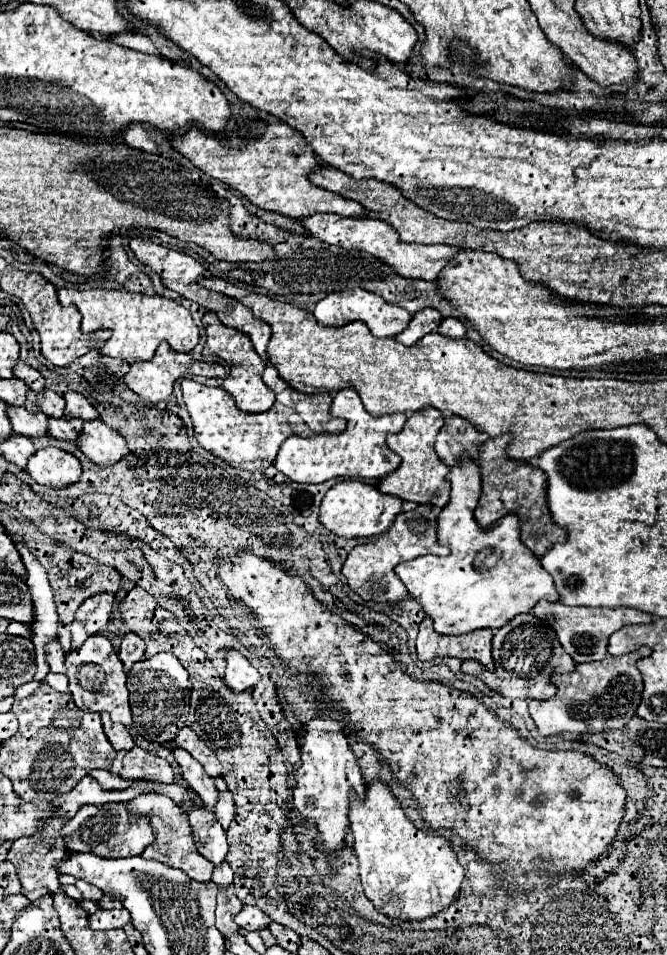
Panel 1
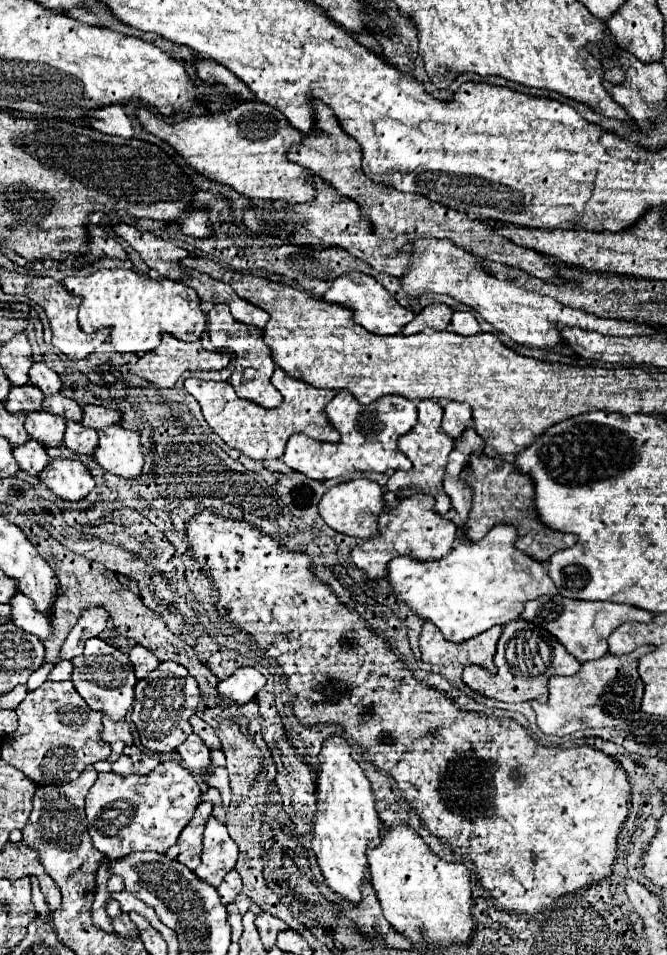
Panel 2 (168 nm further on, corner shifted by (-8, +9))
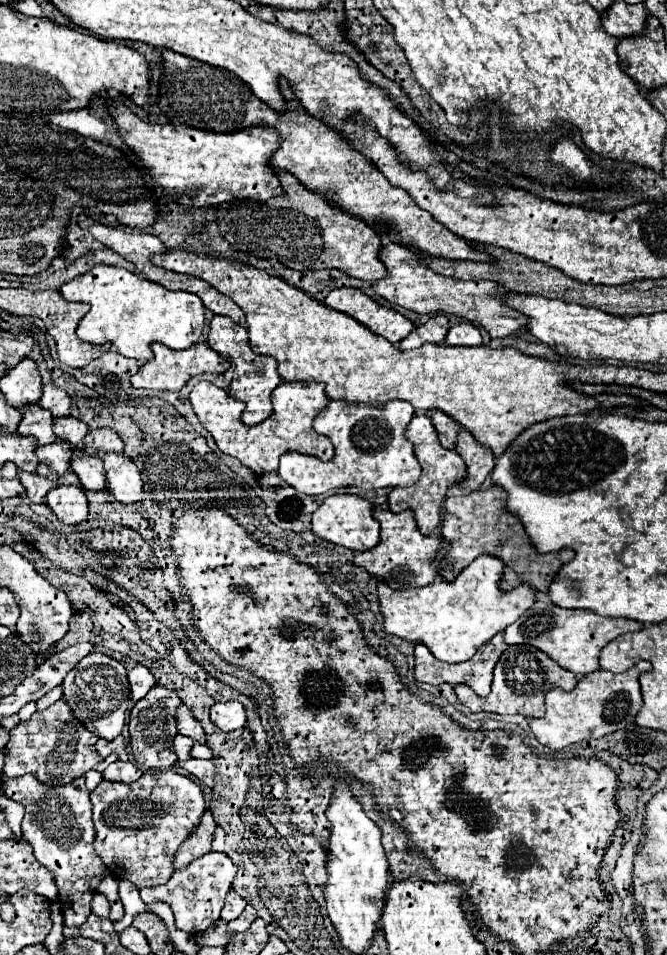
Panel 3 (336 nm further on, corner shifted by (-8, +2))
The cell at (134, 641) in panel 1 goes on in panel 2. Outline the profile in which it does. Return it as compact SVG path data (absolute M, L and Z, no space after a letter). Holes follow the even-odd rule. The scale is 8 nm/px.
M136 644L130 650L130 662L134 666L136 678L144 678L148 672L152 672L158 666L158 658L148 648L144 648L142 644Z

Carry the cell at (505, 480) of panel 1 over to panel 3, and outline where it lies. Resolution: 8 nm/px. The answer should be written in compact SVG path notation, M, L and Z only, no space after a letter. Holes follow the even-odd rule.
M488 487L488 489L474 491L470 495L448 497L444 501L440 537L450 543L450 551L444 551L440 557L434 555L434 561L440 559L438 573L444 577L444 581L450 581L456 579L460 571L464 571L478 555L494 555L504 563L504 577L500 581L502 591L510 591L526 583L534 591L546 593L560 567L574 559L574 551L562 549L558 553L540 555L532 547L522 523L514 515L508 515L506 509L502 509L504 501L506 501L506 493L500 487Z

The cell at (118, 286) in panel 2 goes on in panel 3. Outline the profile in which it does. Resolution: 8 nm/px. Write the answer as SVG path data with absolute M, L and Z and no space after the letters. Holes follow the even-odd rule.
M94 265L86 275L64 283L60 293L68 301L86 301L92 305L76 329L82 341L94 345L112 343L120 355L130 359L148 361L152 357L150 343L154 341L170 349L192 347L204 331L204 305L200 297L184 291L168 291L120 267Z

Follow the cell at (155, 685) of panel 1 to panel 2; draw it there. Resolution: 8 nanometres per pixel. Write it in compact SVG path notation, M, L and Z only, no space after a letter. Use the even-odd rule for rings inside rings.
M160 662L146 680L136 682L136 696L132 706L132 722L138 728L140 742L152 752L172 752L186 736L192 734L190 716L196 714L200 702L200 690L188 670L178 662Z

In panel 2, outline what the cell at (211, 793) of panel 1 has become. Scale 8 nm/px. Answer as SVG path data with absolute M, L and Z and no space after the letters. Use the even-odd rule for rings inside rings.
M190 734L176 750L192 774L196 776L210 774L210 764L212 764L210 750L204 746L204 742L196 734Z

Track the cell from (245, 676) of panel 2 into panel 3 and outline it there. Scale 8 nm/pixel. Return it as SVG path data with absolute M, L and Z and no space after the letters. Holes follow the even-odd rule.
M228 701L228 703L216 703L210 709L210 719L216 727L220 727L224 733L242 729L246 725L246 711L242 703Z

